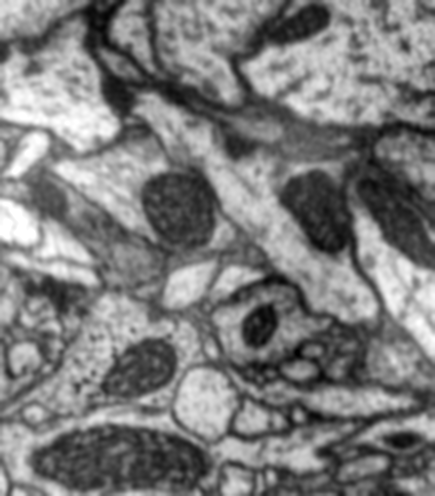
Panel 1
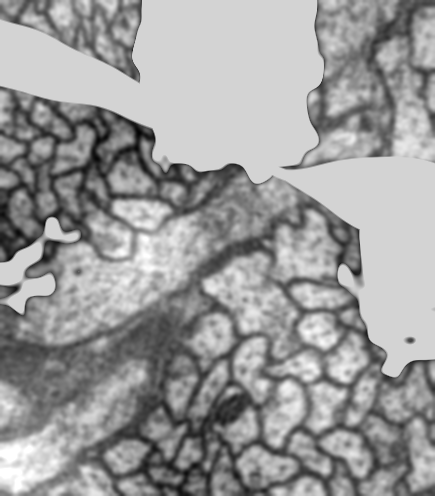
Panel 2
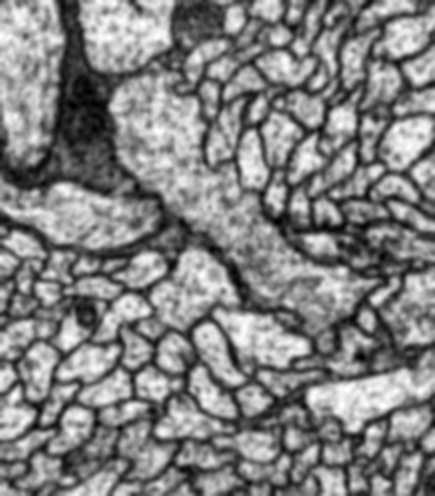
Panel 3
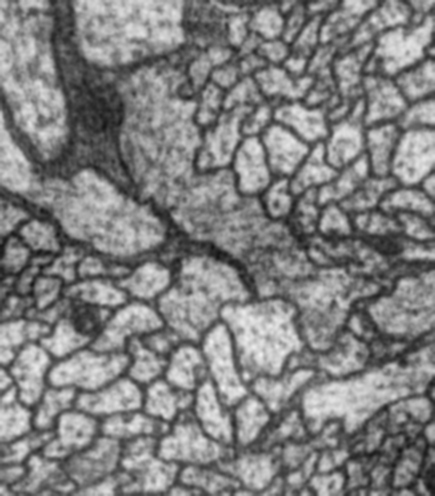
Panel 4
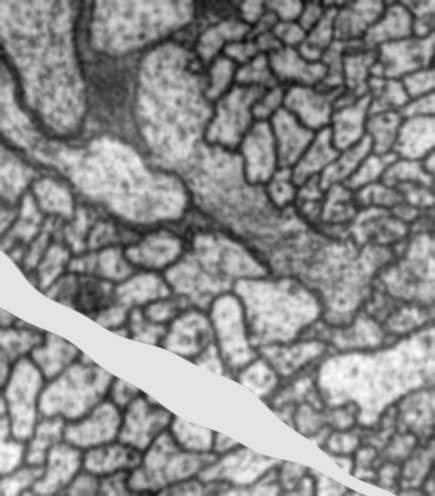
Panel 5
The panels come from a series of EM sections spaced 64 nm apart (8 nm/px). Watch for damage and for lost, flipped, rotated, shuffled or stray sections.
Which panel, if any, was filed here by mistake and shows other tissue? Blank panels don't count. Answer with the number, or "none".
1

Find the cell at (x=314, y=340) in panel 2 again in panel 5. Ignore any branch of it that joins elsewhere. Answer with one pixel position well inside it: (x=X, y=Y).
(x=190, y=332)

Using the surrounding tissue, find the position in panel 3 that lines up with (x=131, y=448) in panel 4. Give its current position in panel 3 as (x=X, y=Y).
(x=126, y=434)

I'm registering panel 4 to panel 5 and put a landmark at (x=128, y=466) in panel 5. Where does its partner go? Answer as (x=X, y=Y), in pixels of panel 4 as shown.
(x=155, y=434)

